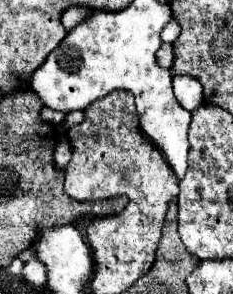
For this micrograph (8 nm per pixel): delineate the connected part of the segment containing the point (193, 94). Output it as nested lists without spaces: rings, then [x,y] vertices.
[[[173,77],[173,91],[179,105],[187,111],[195,111],[203,103],[201,83],[189,77]]]

